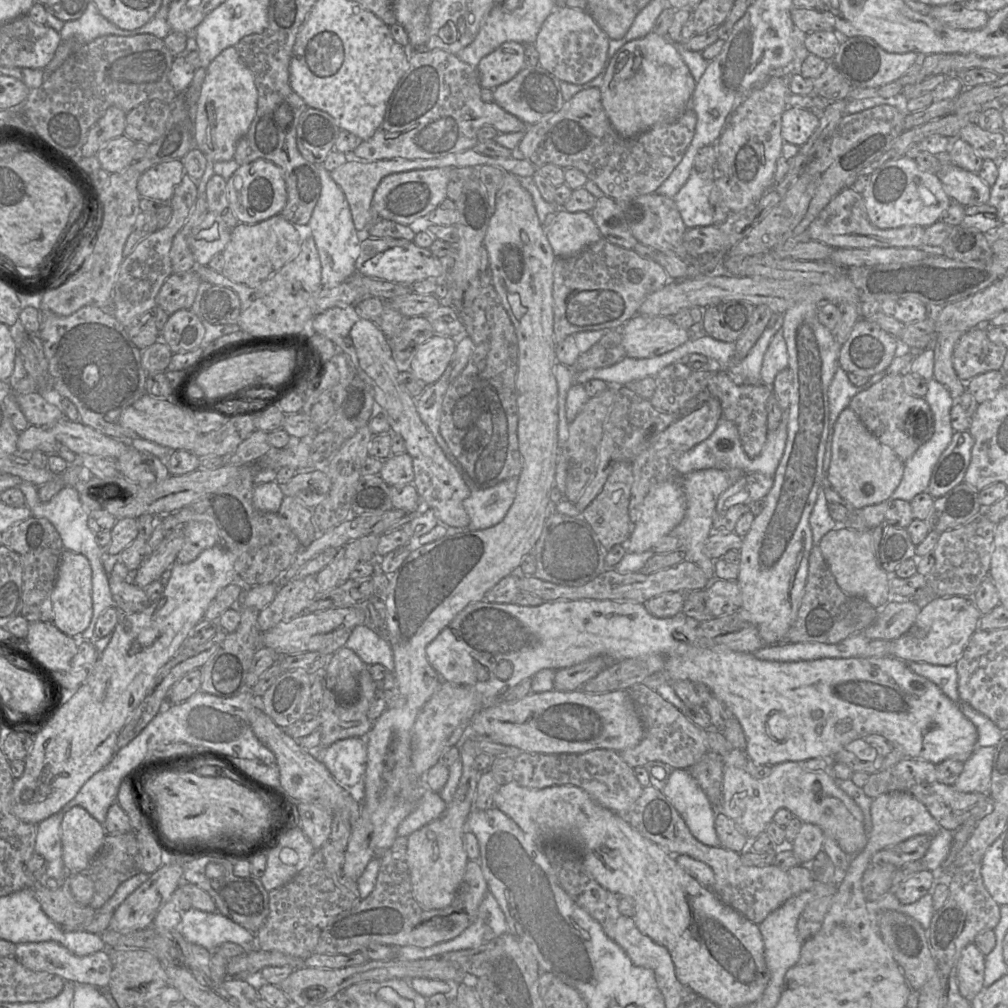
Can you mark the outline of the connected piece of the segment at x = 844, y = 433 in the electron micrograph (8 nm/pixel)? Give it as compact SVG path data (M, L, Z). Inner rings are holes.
M851 408L839 414L833 426L827 482L853 509L887 502L900 484L903 471L904 462L877 440Z

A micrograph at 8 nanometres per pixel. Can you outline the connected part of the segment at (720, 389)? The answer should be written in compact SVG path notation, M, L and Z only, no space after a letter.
M680 362L666 366L654 378L656 389L649 399L654 408L666 413L678 414L690 399L707 390L712 397L719 400L722 417L736 425L747 456L755 458L760 454L768 433L767 402L773 393L771 386L761 382L742 384L734 380L728 372L719 368L714 371L695 371Z

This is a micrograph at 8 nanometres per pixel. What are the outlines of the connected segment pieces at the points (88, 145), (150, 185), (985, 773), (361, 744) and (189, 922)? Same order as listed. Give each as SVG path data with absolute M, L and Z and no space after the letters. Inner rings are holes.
M109 107L90 128L81 148L83 157L90 157L108 141L124 134L126 112L118 107Z
M181 159L159 163L142 173L137 181L140 196L169 202L185 173Z
M995 746L977 747L968 760L958 779L953 784L960 792L989 793Z
M350 737L338 740L329 746L308 750L345 787L354 787L364 778L366 771L366 738Z
M191 907L182 912L178 928L187 942L214 952L222 943L235 943L246 950L256 947L256 934L215 912L204 912Z

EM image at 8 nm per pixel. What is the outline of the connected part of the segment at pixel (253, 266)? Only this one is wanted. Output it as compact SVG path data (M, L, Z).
M280 214L255 224L239 222L231 229L230 240L221 252L224 258L221 273L232 282L256 287L294 260L302 242L297 227Z

